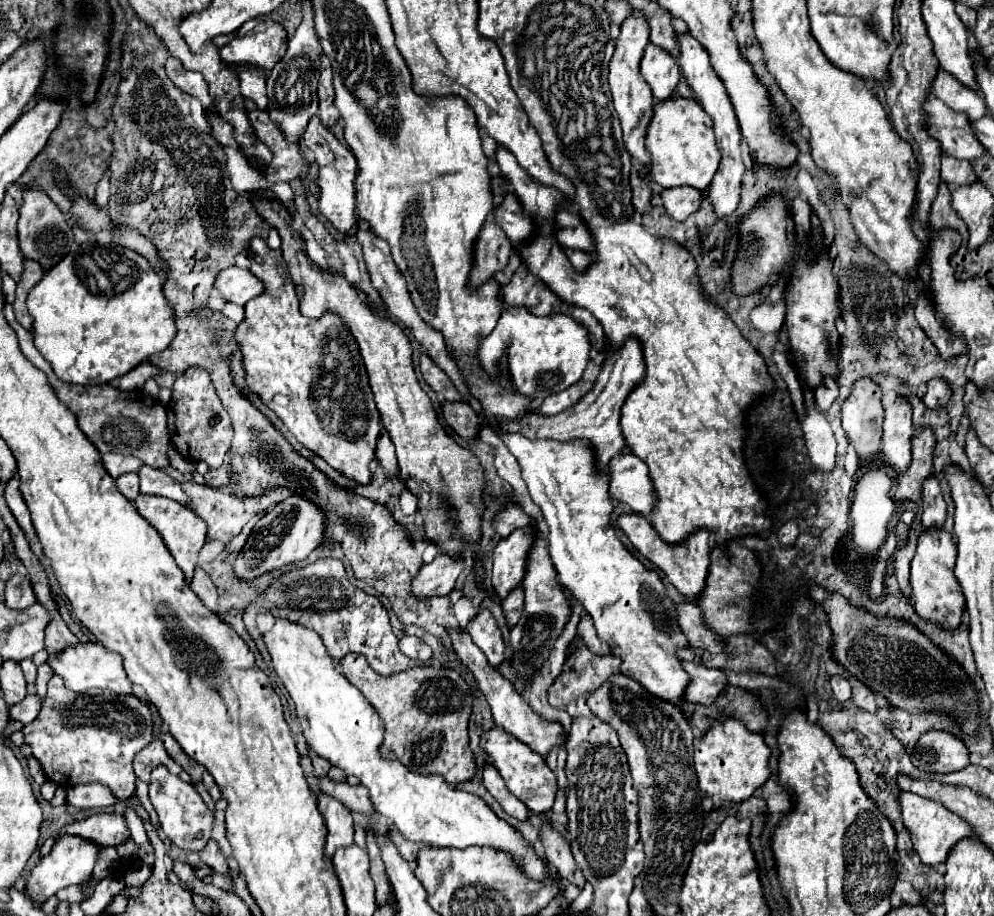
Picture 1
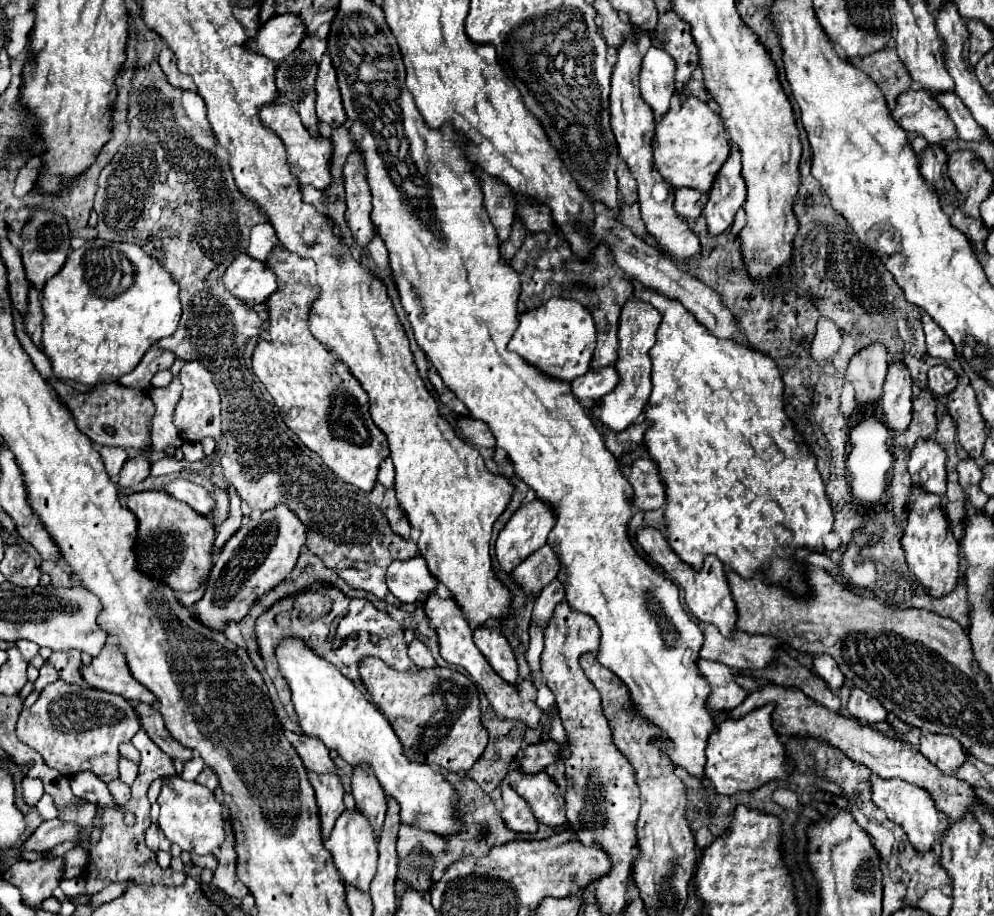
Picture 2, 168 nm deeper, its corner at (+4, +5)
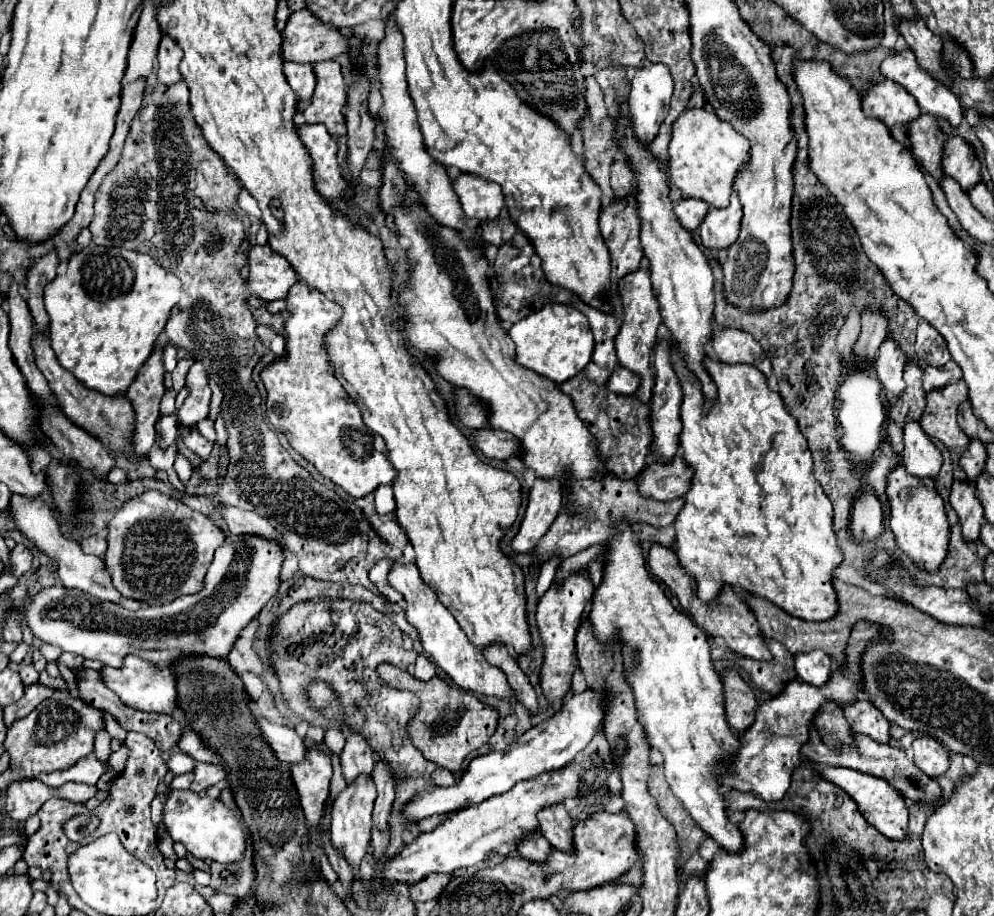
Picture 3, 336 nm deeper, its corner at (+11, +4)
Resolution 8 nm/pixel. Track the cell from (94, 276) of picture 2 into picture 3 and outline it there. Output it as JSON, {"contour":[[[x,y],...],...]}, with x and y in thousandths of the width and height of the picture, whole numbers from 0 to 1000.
{"contour":[[[92,265],[69,283],[65,300],[55,302],[55,307],[45,313],[45,337],[51,346],[49,370],[59,398],[73,407],[88,425],[96,425],[110,433],[128,431],[130,420],[138,414],[142,398],[152,388],[156,370],[166,359],[170,342],[180,324],[182,307],[154,287],[150,278]]]}

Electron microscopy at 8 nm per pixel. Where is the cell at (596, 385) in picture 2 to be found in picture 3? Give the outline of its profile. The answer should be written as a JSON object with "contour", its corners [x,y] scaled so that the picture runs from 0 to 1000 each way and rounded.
{"contour":[[[621,401],[621,405],[613,414],[613,425],[621,427],[625,431],[641,429],[643,420],[645,420],[645,412],[641,407],[629,403],[629,401]]]}

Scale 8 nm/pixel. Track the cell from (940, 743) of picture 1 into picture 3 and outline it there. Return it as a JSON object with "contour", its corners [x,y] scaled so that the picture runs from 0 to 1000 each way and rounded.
{"contour":[[[925,805],[919,809],[919,833],[937,850],[949,846],[955,837],[953,818],[939,805]]]}

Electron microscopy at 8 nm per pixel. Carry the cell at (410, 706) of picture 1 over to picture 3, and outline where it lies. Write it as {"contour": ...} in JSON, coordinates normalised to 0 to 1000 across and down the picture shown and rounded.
{"contour":[[[383,724],[379,733],[393,750],[409,752],[424,763],[424,776],[420,778],[420,783],[411,794],[411,805],[428,824],[428,829],[440,833],[442,837],[448,837],[454,844],[462,844],[466,840],[468,826],[480,820],[482,816],[486,816],[492,809],[492,805],[498,800],[502,776],[492,770],[486,770],[486,765],[482,765],[478,757],[454,748],[440,737],[432,743],[422,743],[413,735],[393,724]]]}

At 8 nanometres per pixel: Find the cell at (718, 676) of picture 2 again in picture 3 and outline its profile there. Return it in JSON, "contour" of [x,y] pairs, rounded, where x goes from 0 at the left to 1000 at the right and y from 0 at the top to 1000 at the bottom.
{"contour":[[[731,733],[725,743],[729,746],[729,772],[733,791],[741,802],[745,802],[760,787],[762,763],[758,759],[758,752],[743,737],[743,733],[739,733],[739,737]]]}

